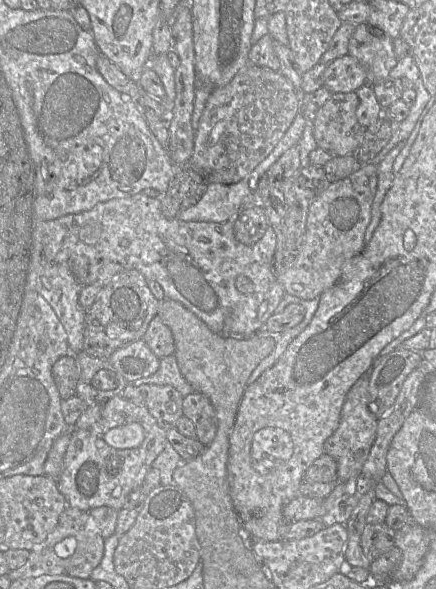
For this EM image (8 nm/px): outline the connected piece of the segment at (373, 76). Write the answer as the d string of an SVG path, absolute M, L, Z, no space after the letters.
M367 22L356 26L349 40L348 54L365 67L369 84L389 78L390 71L398 62L393 39Z

